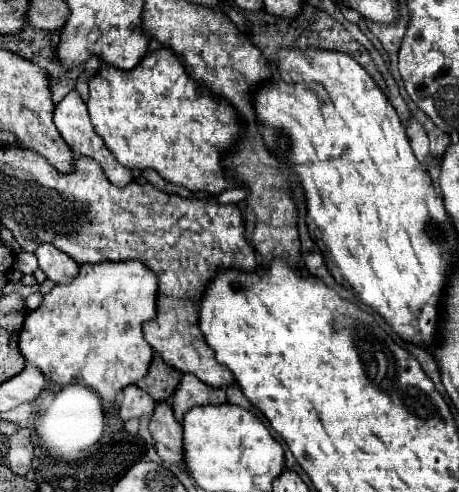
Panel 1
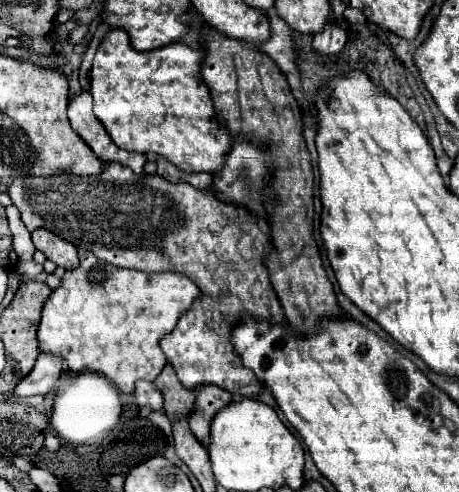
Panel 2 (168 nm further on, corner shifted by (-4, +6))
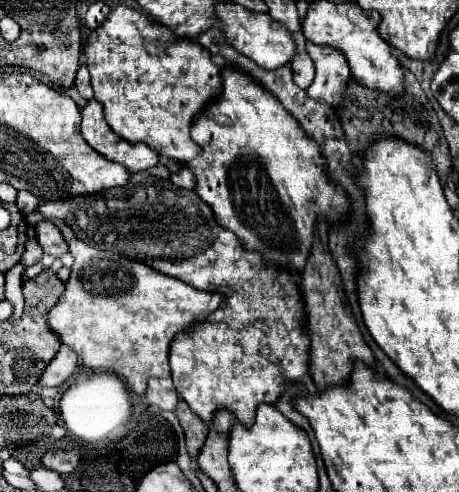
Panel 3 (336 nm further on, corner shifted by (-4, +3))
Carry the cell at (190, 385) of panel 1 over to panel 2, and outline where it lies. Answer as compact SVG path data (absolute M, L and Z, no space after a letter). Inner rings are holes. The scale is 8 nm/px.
M205 384L195 390L195 406L193 406L191 414L187 416L187 422L197 440L207 444L207 432L209 432L209 424L211 424L215 412L219 408L227 406L231 400L233 400L233 396L227 390L213 386L213 384Z

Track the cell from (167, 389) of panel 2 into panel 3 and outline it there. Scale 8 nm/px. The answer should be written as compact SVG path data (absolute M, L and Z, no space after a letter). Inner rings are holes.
M179 401L175 413L185 429L185 435L187 435L187 451L195 459L195 453L199 453L199 449L203 447L203 441L207 439L209 427L203 425L203 421L189 409L189 405L185 401Z

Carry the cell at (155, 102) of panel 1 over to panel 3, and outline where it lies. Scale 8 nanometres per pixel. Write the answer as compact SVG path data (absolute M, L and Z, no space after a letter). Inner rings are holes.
M117 5L107 19L85 37L83 55L87 59L87 69L91 73L91 85L95 99L105 107L105 119L111 129L129 143L143 141L161 155L167 155L179 163L187 163L201 149L191 141L189 127L193 115L197 115L209 101L219 95L221 89L221 71L213 63L211 53L201 47L195 39L173 37L171 29L151 21L141 11Z

